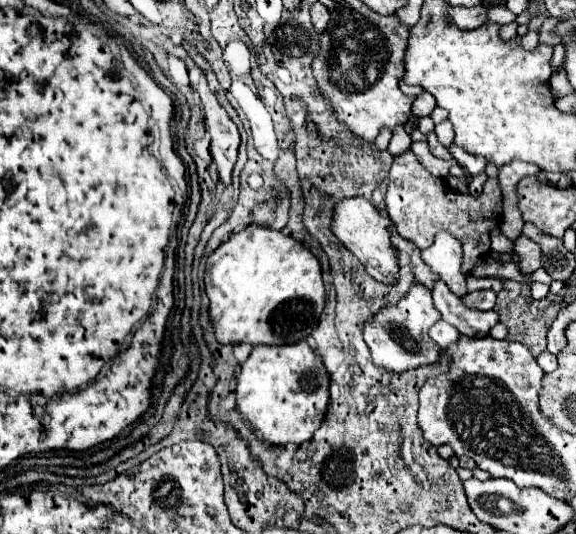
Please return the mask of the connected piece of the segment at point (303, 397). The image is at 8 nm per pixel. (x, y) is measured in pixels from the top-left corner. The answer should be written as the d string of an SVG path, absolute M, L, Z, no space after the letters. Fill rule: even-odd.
M306 341L282 347L254 347L238 375L236 405L264 441L272 445L302 445L312 439L324 419L330 397L328 387L330 375L324 361Z

